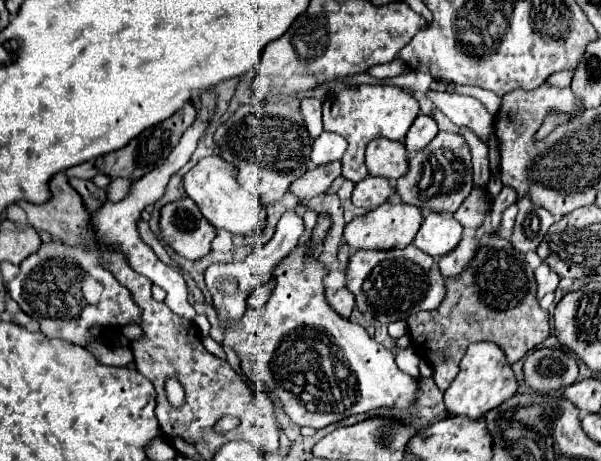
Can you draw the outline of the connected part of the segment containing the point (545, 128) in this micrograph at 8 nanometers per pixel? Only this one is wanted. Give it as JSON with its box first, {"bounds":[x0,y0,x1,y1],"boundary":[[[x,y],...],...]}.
{"bounds":[535,112,571,140],"boundary":[[[549,112],[541,124],[541,128],[535,134],[535,140],[543,140],[545,136],[549,136],[559,124],[565,124],[567,120],[571,120],[571,116],[567,116],[567,112]]]}

